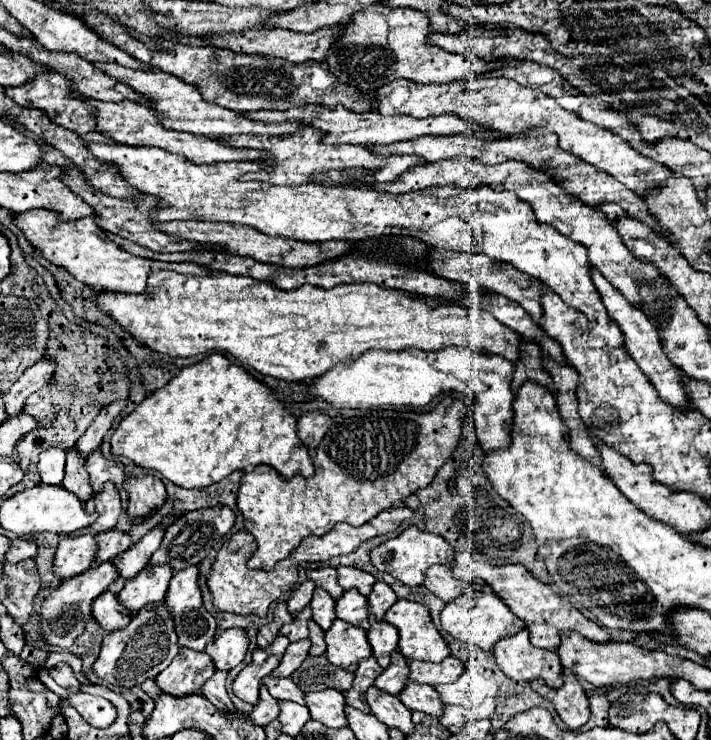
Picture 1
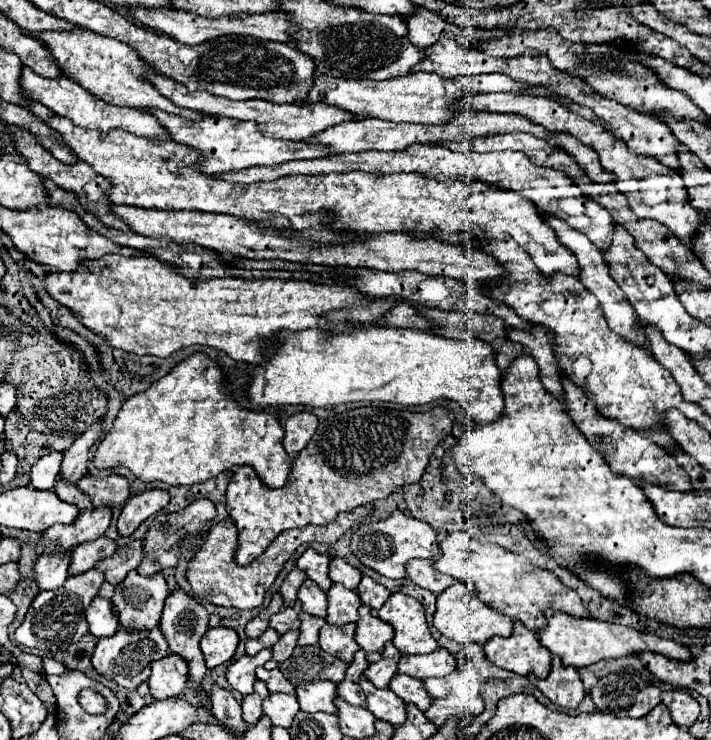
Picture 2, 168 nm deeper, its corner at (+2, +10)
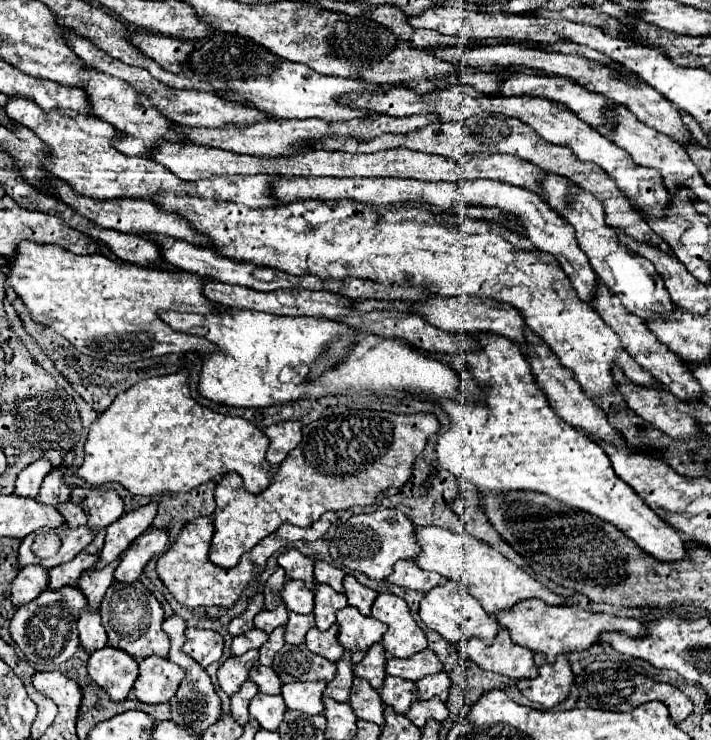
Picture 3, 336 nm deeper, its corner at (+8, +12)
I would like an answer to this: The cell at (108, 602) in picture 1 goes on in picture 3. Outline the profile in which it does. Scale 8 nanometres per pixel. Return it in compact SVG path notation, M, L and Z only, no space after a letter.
M85 610L77 620L77 630L79 630L79 642L85 648L85 652L89 652L89 654L103 648L107 642L107 634L101 626L99 612L87 612Z

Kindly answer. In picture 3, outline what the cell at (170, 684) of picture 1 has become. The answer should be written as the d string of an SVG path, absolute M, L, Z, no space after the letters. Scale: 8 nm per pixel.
M149 656L139 662L139 676L133 684L133 696L143 704L161 704L169 702L185 672L177 664L171 664L167 658Z

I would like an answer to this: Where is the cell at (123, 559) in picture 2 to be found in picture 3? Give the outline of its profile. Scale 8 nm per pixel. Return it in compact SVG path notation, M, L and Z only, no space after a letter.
M111 562L107 568L103 570L87 570L81 578L77 588L83 592L85 600L87 600L87 608L89 612L97 612L99 604L107 592L107 588L113 584L113 570L115 570L117 562Z

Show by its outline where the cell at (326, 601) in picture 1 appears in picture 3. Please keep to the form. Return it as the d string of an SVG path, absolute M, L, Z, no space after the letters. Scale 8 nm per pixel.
M287 580L279 598L285 602L287 610L297 614L311 614L313 612L313 592L305 588L301 580Z

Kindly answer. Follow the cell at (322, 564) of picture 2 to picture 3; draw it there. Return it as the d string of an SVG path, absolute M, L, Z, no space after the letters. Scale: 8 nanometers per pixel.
M287 550L277 558L279 566L285 570L287 578L299 578L305 582L309 590L315 588L315 578L313 578L313 560L303 556L299 550Z

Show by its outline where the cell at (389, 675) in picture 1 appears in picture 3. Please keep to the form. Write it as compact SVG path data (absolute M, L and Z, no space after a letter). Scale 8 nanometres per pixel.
M373 644L365 658L353 666L353 674L357 678L367 680L375 690L379 690L383 686L383 678L385 678L385 650L381 644Z

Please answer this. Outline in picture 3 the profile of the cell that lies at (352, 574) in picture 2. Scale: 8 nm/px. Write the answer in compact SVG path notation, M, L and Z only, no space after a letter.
M321 560L315 562L315 582L317 584L327 584L335 592L343 592L343 578L345 578L343 570L337 570Z

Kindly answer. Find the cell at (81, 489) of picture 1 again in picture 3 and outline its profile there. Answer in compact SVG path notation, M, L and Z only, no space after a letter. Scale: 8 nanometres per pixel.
M67 502L67 504L63 504L63 508L57 508L57 510L63 514L65 524L69 528L79 528L79 526L85 526L87 524L85 512L79 506L75 506L73 502Z

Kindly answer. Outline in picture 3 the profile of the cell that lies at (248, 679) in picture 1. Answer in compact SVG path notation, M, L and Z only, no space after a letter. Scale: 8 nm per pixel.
M249 650L243 656L229 656L217 670L217 680L221 690L229 696L235 694L239 686L247 680L247 672L253 668L257 658L259 658L257 650Z

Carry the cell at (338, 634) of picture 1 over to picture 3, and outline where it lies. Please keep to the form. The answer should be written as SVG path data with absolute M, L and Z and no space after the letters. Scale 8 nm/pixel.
M333 624L325 632L321 632L319 628L311 628L305 636L305 646L311 652L315 652L315 654L319 654L319 656L323 656L331 662L337 662L339 656L343 654L343 650L345 650L337 640L337 624Z

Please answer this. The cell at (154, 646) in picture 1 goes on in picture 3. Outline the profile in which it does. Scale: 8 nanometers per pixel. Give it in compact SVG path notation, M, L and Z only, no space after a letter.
M105 646L91 654L87 672L89 678L109 694L111 702L121 702L129 698L135 676L139 674L137 666L139 662L127 656L127 652Z

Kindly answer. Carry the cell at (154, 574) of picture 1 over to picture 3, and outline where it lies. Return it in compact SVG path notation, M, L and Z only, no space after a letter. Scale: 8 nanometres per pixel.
M111 584L107 590L103 604L101 604L101 624L109 636L107 646L121 648L135 660L143 660L147 656L167 656L169 650L169 636L163 632L161 624L165 620L165 612L157 598L141 584Z

